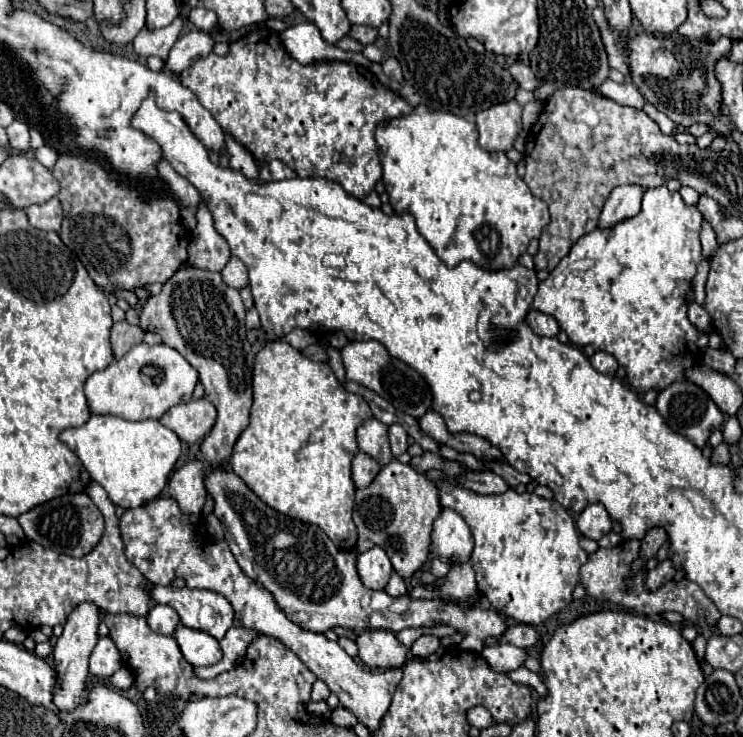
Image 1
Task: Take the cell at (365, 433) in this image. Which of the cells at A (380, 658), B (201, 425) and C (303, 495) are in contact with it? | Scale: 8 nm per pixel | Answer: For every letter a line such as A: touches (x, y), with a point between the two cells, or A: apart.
A: apart
B: apart
C: touches (356, 432)

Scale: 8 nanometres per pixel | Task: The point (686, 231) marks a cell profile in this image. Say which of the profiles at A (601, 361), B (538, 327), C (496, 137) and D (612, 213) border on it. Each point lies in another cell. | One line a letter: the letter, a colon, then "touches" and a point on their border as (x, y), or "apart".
A: touches (611, 354)
B: touches (548, 315)
C: apart
D: touches (627, 217)

